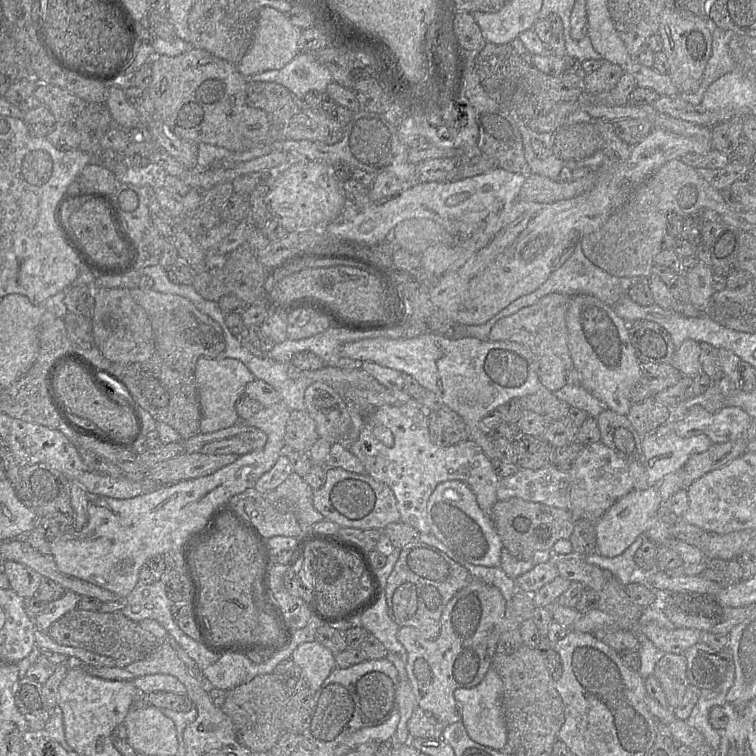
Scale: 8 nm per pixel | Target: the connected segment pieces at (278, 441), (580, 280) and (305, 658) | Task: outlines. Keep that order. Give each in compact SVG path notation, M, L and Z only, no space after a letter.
M283 403L264 407L248 420L240 420L267 435L263 449L253 450L216 472L175 484L160 486L133 498L116 499L90 496L88 521L77 531L66 528L51 545L51 555L67 575L91 582L122 599L139 583L139 574L147 560L170 551L184 555L194 541L230 510L230 499L255 487L260 477L270 471L281 454L287 452L286 426L291 410Z
M580 241L576 245L571 256L558 269L553 271L547 280L535 291L516 299L514 302L493 316L490 320L481 325L456 326L454 328L452 337L474 337L482 341L487 341L491 328L498 320L503 317L510 316L522 308L533 305L542 297L553 293L567 294L569 296L573 296L575 294L590 294L597 297L605 304L613 307L622 297L628 295L628 291L635 280L638 279L610 275L598 266L594 265L585 256Z
M317 641L300 644L291 659L299 666L305 686L316 692L336 667L335 654Z

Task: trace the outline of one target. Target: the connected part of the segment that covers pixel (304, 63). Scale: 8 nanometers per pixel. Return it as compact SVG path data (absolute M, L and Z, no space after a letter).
M299 52L286 66L279 70L255 74L249 81L275 82L303 99L311 90L325 92L333 81L330 71L315 57L315 53Z

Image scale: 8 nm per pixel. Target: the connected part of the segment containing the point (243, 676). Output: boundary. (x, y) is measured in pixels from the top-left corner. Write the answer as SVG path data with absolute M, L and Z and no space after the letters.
M227 653L202 670L208 687L230 690L247 682L252 661L247 655Z

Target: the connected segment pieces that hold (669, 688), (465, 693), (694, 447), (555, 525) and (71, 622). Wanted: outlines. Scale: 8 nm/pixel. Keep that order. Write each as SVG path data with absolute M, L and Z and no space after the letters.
M665 653L657 662L653 675L659 681L668 707L675 709L684 697L689 682L686 676L687 660L683 654Z
M490 667L482 681L473 688L454 691L455 700L462 707L462 723L469 737L479 744L500 751L507 743L507 729L503 711L503 682L499 674Z
M651 432L642 436L642 464L650 486L678 472L691 456L705 452L711 445L704 434L685 438Z
M521 498L498 500L492 509L492 519L503 548L518 560L530 560L537 551L551 551L558 540L569 540L575 518L567 509L550 507Z
M77 608L55 621L50 626L48 635L60 645L82 648L110 657L119 668L126 668L131 663L144 659L163 643L151 632L127 618L122 611L103 613Z

